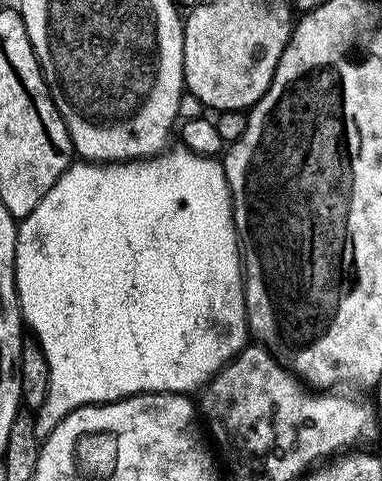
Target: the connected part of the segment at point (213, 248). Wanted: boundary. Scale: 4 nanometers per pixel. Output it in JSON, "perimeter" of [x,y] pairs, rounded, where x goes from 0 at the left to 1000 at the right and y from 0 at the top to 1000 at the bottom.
{"perimeter":[[[469,308],[471,312],[401,324],[395,328],[372,328],[343,337],[298,337],[291,341],[243,341],[228,333],[202,335],[181,345],[178,356],[165,362],[141,383],[141,391],[131,391],[131,399],[120,399],[120,407],[110,407],[110,416],[99,424],[99,432],[89,432],[89,441],[79,441],[50,464],[42,482],[42,617],[52,624],[52,651],[58,669],[65,680],[84,678],[84,686],[94,692],[92,709],[99,713],[105,728],[115,734],[115,746],[126,759],[126,821],[110,840],[110,848],[92,863],[94,869],[94,902],[97,913],[113,915],[131,906],[131,898],[141,898],[141,890],[152,890],[152,881],[183,857],[194,857],[217,844],[246,844],[264,836],[304,836],[312,827],[338,827],[346,819],[393,819],[401,815],[503,815],[516,807],[531,805],[558,782],[576,775],[631,728],[639,726],[652,709],[654,694],[628,694],[628,653],[639,647],[639,595],[607,595],[607,503],[623,489],[618,484],[618,455],[613,451],[613,422],[607,401],[597,389],[597,376],[586,364],[584,343],[563,326],[534,326],[526,320],[500,316],[490,308]]]}

